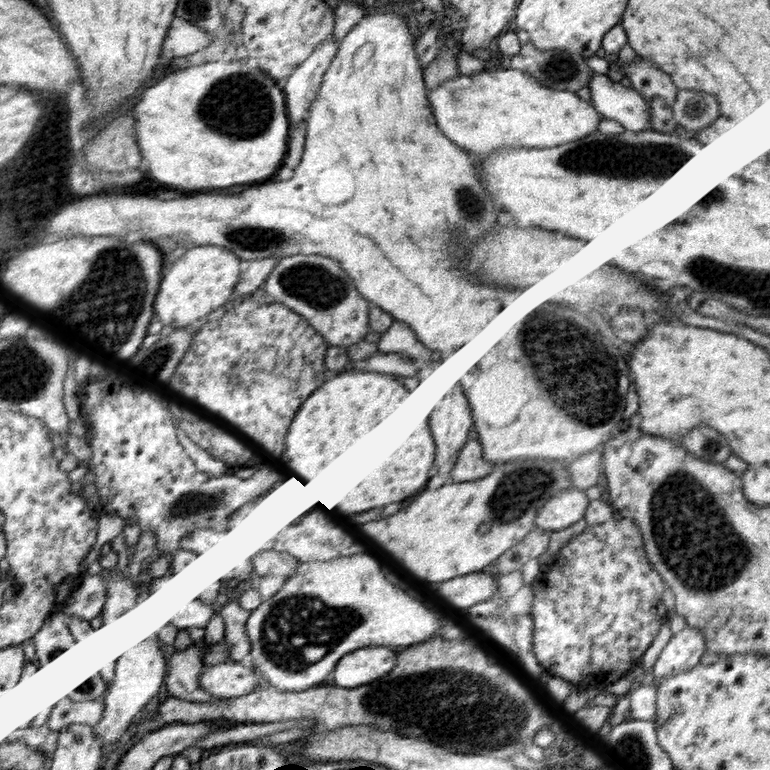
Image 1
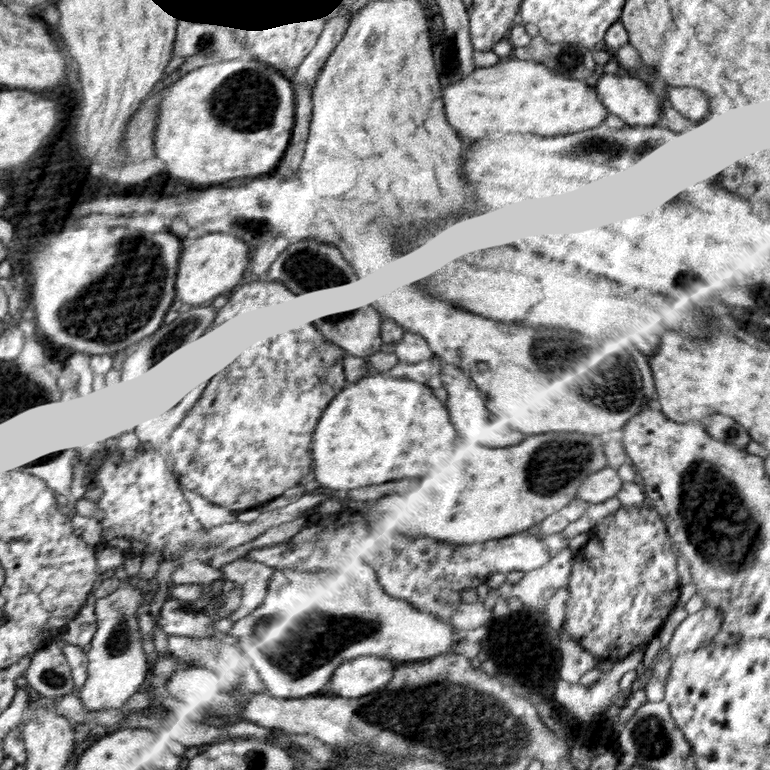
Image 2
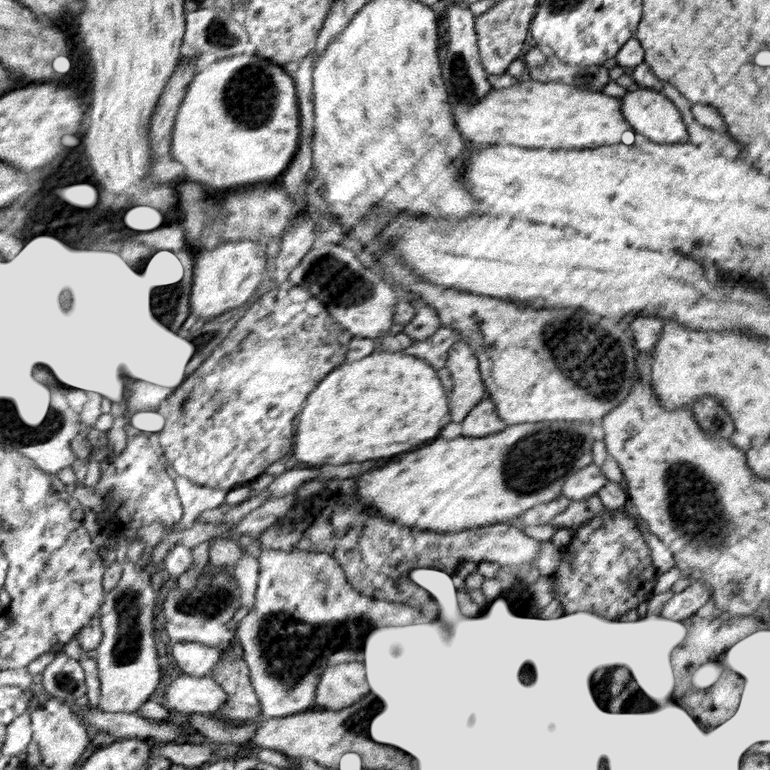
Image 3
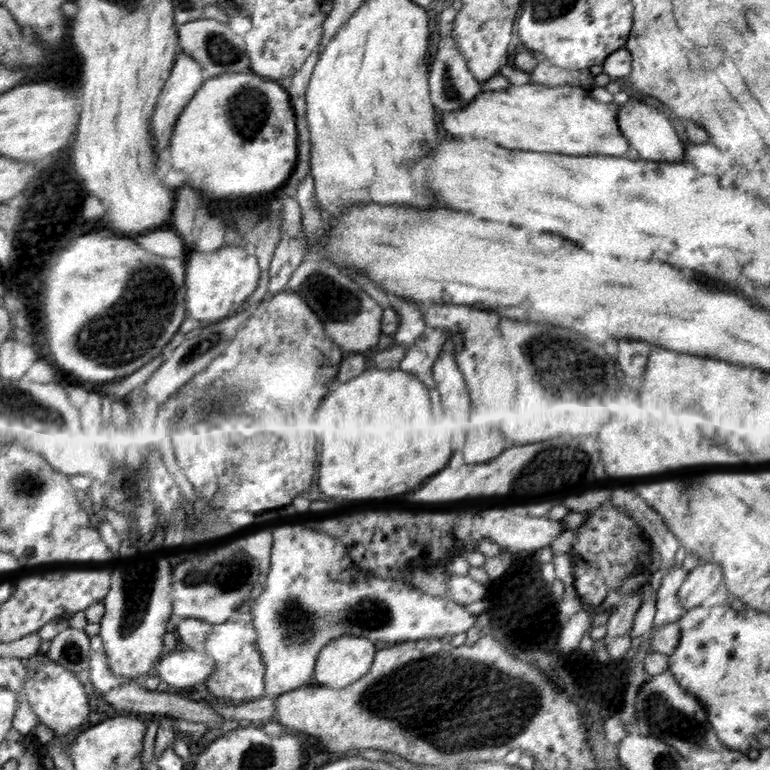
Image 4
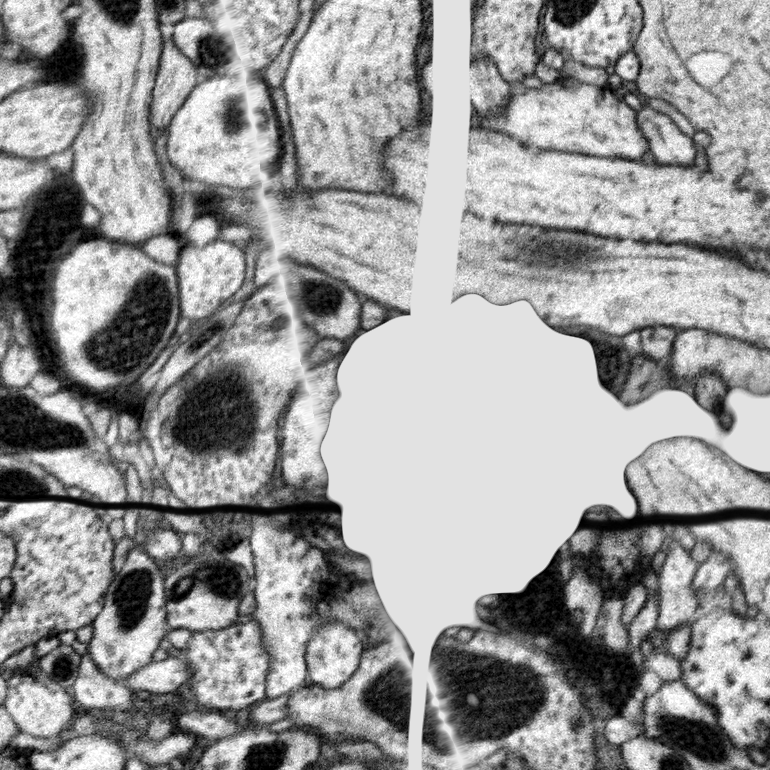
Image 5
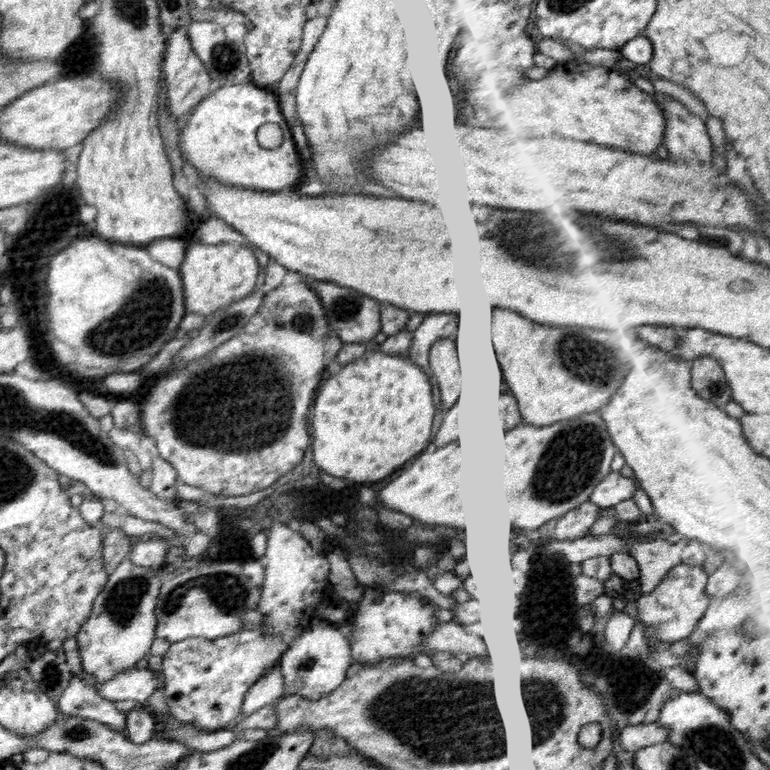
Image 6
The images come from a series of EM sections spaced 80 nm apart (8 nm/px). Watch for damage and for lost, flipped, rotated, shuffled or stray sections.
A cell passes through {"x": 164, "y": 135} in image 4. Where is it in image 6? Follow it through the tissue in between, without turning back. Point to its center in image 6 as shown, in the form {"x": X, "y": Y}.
{"x": 187, "y": 81}

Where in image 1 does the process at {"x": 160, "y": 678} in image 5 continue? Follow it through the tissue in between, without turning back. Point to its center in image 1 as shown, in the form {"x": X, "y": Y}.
{"x": 229, "y": 680}

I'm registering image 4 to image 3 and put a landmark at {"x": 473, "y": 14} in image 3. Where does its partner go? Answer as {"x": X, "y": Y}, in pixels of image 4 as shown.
{"x": 459, "y": 13}

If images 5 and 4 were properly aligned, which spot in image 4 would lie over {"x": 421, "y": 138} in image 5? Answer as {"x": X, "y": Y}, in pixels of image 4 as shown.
{"x": 432, "y": 145}

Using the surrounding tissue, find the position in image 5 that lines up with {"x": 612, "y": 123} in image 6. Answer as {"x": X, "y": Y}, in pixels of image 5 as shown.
{"x": 607, "y": 138}

